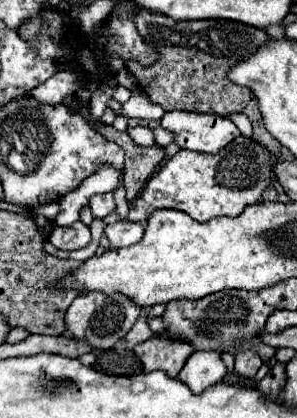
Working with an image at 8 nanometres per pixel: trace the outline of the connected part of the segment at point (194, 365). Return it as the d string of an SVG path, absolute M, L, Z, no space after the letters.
M195 351L179 373L179 381L185 383L195 395L203 393L207 387L221 383L225 375L225 363L215 351Z

